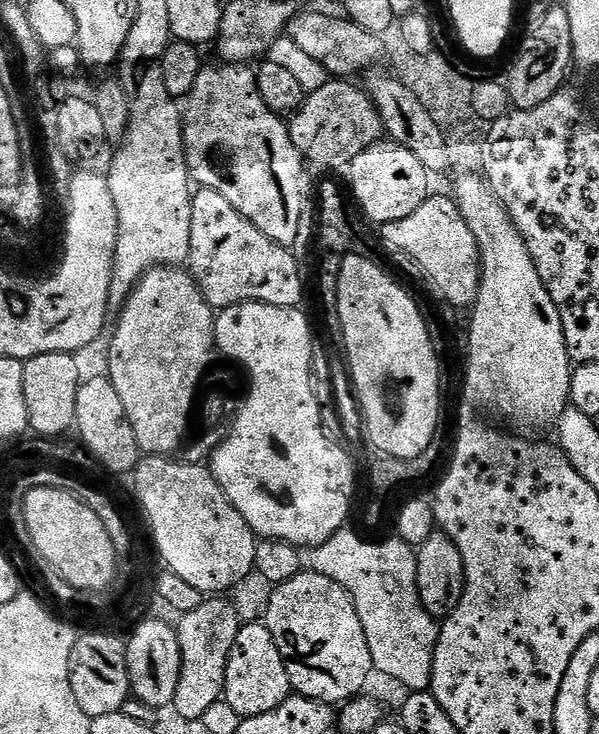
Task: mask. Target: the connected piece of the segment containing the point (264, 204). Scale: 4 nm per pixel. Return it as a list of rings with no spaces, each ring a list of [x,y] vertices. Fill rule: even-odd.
[[[216,62],[213,68],[201,67],[198,82],[188,91],[182,104],[184,125],[184,157],[188,163],[189,177],[200,188],[220,192],[266,238],[291,249],[300,236],[300,215],[304,200],[300,197],[300,175],[306,167],[300,151],[288,133],[288,124],[277,113],[268,109],[258,94],[256,73],[244,62]]]

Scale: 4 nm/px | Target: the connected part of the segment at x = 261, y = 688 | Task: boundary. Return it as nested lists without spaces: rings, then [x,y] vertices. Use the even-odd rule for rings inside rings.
[[[241,623],[238,638],[234,638],[234,650],[226,662],[223,699],[238,710],[241,718],[266,714],[293,695],[292,683],[286,674],[286,666],[267,624]]]

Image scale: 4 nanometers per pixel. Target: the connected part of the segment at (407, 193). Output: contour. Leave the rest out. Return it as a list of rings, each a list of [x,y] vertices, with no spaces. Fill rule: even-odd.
[[[381,138],[374,146],[362,150],[358,158],[354,158],[346,169],[348,180],[352,183],[352,196],[360,203],[360,208],[376,223],[383,226],[390,222],[398,222],[428,199],[429,172],[424,169],[422,162],[406,150],[406,146],[396,144],[387,138]]]

